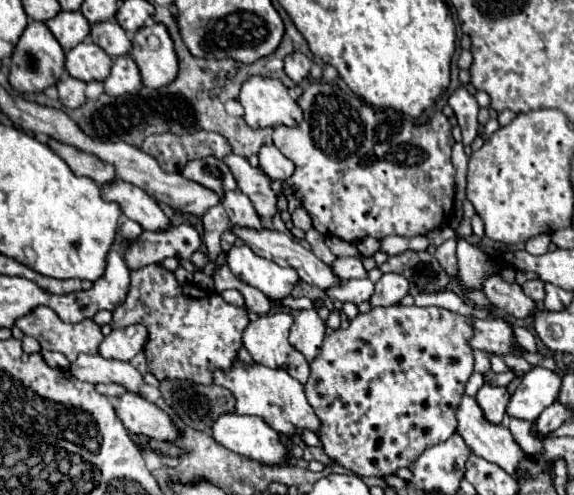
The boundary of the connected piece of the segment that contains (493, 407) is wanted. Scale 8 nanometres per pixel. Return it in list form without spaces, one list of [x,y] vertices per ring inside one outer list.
[[[486,383],[480,387],[480,391],[476,395],[478,405],[482,407],[486,419],[492,421],[492,423],[502,423],[508,399],[510,399],[510,393],[508,393],[506,387],[486,385]]]

